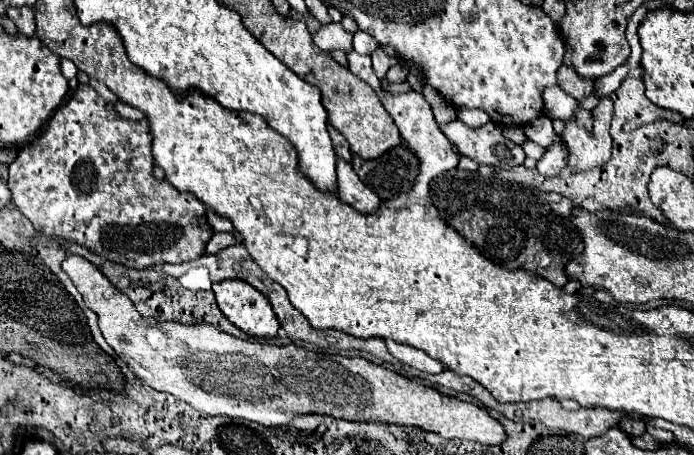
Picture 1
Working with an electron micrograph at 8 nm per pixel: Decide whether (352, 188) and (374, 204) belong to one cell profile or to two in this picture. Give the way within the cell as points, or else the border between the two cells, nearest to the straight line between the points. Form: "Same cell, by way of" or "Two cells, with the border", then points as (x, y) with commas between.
Same cell, by way of (364, 197)

